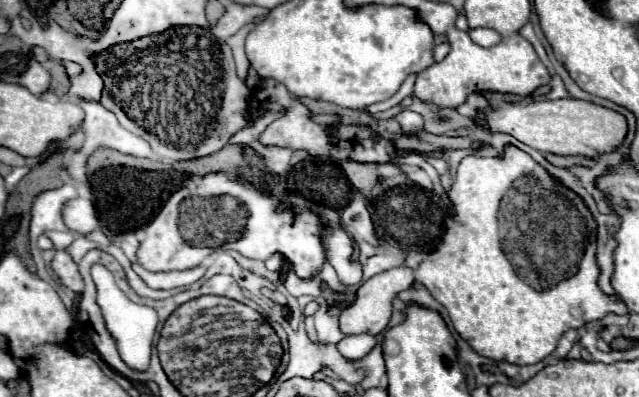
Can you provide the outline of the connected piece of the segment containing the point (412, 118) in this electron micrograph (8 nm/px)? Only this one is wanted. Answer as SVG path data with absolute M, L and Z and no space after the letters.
M404 110L404 112L400 112L400 114L396 116L396 120L402 124L402 128L404 128L406 132L422 130L422 118L420 118L420 114L416 114L416 112Z

